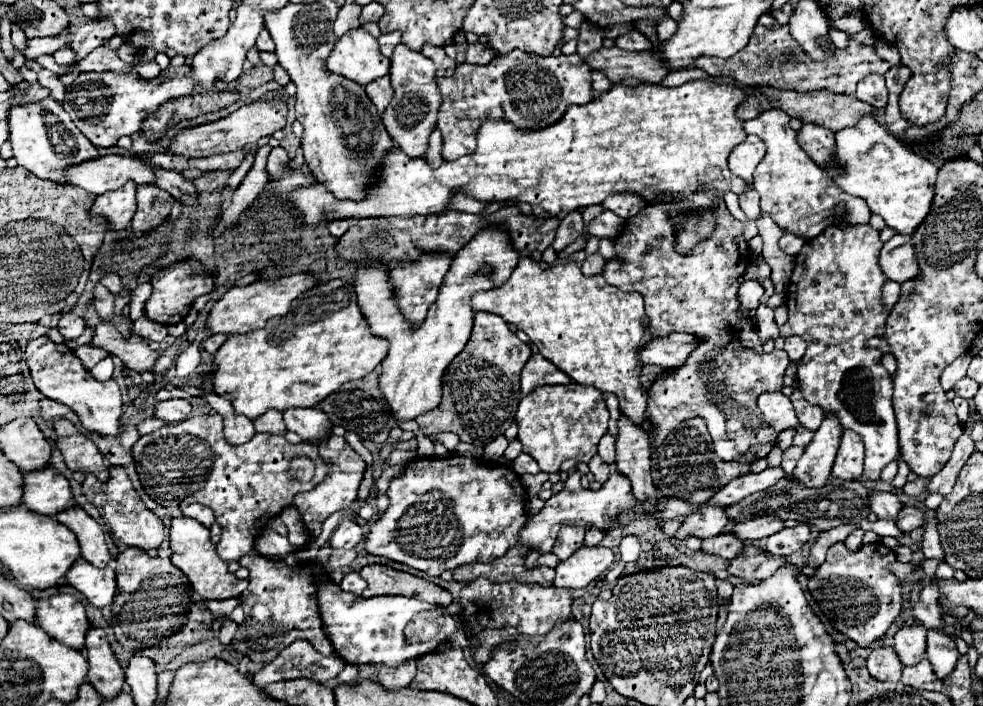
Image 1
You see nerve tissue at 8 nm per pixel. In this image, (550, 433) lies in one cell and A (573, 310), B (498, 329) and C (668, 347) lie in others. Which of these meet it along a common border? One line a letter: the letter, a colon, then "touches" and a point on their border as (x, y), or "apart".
A: touches (588, 384)
B: touches (517, 407)
C: apart

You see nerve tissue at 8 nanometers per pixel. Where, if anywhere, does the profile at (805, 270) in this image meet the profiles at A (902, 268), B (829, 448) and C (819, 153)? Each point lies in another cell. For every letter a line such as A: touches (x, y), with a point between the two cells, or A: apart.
A: touches (878, 263)
B: touches (836, 417)
C: apart

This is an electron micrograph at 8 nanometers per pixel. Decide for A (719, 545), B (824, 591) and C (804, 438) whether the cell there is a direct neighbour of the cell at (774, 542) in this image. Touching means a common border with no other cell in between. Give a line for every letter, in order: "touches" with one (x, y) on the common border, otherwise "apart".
A: apart
B: apart
C: apart

